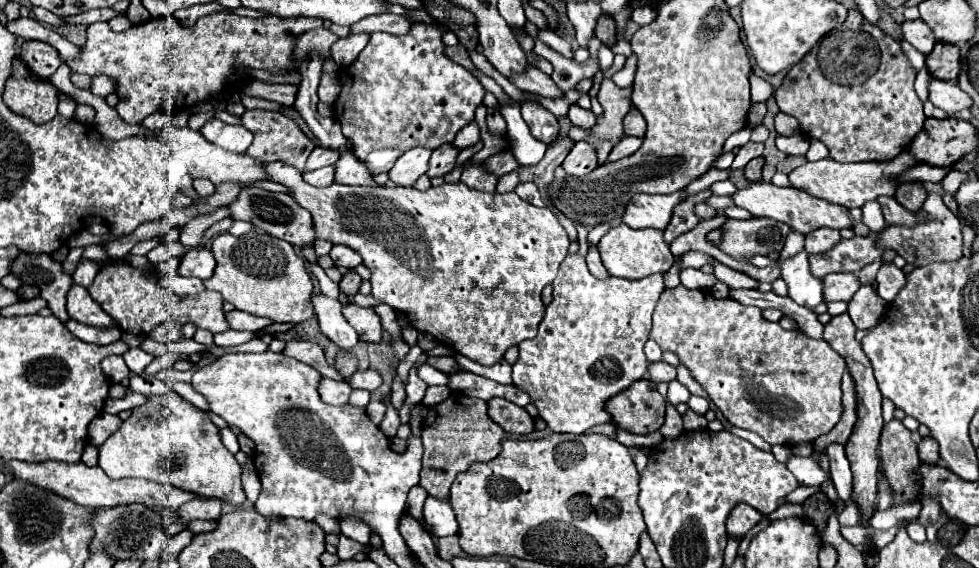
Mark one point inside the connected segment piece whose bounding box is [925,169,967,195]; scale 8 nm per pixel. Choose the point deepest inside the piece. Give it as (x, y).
(951, 183)

